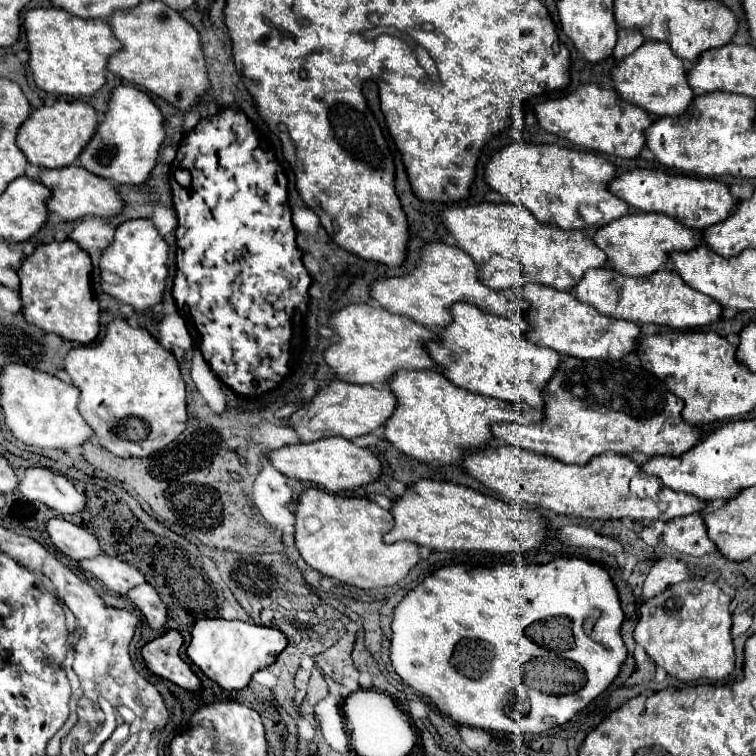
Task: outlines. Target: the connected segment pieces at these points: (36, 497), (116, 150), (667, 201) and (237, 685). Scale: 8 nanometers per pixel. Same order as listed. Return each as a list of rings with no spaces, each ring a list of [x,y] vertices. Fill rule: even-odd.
[[[28,468],[20,478],[18,490],[26,500],[42,502],[62,516],[74,516],[86,510],[84,494],[80,494],[68,478],[48,468]]]
[[[118,86],[110,96],[106,120],[100,122],[94,138],[80,156],[80,164],[86,170],[118,184],[144,184],[154,170],[158,150],[164,140],[164,116],[152,98],[134,86]]]
[[[636,168],[632,172],[618,176],[616,180],[610,182],[610,190],[618,194],[618,198],[628,202],[632,212],[664,212],[668,216],[678,218],[688,228],[696,230],[706,230],[726,220],[738,204],[738,200],[730,194],[730,188],[724,182],[682,174],[666,174],[648,168]]]
[[[198,620],[192,628],[192,642],[186,650],[188,658],[224,690],[242,690],[248,686],[252,674],[270,666],[278,654],[288,646],[288,638],[276,630],[242,620]]]

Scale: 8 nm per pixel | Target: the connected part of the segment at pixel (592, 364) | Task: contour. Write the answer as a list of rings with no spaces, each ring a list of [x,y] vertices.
[[[566,358],[558,372],[552,376],[552,382],[548,382],[544,392],[546,408],[544,408],[544,420],[536,424],[494,424],[492,432],[494,438],[500,444],[514,444],[524,450],[536,452],[536,454],[548,454],[554,456],[566,464],[588,464],[592,456],[604,454],[604,452],[616,452],[622,456],[632,456],[634,460],[650,460],[654,456],[678,456],[682,452],[688,452],[702,440],[702,432],[688,424],[680,410],[682,400],[670,392],[670,388],[650,374],[636,358],[628,360],[580,360],[580,358]]]

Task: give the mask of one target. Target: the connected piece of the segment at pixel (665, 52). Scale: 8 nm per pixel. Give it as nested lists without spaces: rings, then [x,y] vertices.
[[[646,40],[634,54],[626,56],[612,70],[612,84],[622,96],[622,100],[644,108],[652,116],[680,116],[688,110],[694,100],[694,90],[688,84],[686,68],[682,58],[678,58],[666,42]]]

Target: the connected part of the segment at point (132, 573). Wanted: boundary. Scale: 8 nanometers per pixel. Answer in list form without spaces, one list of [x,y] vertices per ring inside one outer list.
[[[100,554],[98,558],[92,558],[88,562],[80,562],[80,566],[90,572],[96,580],[104,582],[104,586],[118,596],[126,596],[132,588],[146,582],[144,574],[138,568],[118,558],[110,558],[106,554]]]

